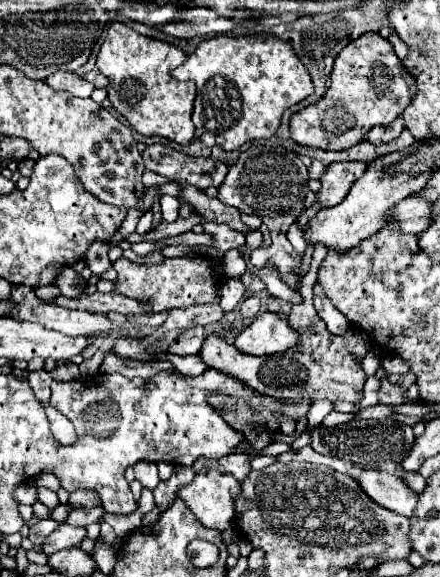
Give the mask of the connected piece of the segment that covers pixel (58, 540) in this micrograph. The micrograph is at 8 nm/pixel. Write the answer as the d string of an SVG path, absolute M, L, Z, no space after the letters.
M60 525L56 531L52 531L44 543L42 543L42 551L46 555L52 555L60 549L66 549L66 547L74 547L74 545L80 545L82 539L86 537L86 527L74 527L74 525Z

